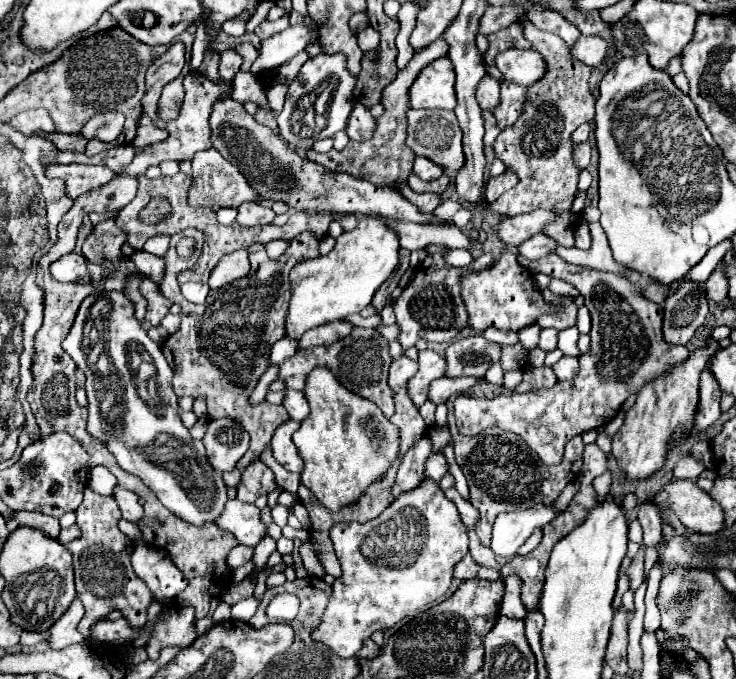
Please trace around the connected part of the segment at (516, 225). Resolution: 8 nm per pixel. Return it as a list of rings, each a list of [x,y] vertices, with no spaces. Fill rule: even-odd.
[[[534,210],[530,214],[520,214],[514,218],[504,218],[500,224],[500,240],[508,246],[520,246],[532,234],[542,232],[558,216],[548,210]]]

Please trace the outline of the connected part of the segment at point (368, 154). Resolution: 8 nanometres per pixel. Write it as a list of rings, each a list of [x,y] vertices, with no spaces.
[[[438,38],[428,48],[416,52],[414,58],[408,62],[408,66],[398,72],[396,80],[384,88],[384,92],[382,92],[382,104],[384,104],[386,112],[384,112],[384,116],[380,116],[376,120],[378,126],[376,126],[376,132],[374,132],[372,140],[366,140],[366,142],[350,142],[340,152],[330,150],[326,154],[316,154],[314,150],[308,150],[308,160],[318,162],[318,164],[322,164],[326,168],[332,168],[332,170],[338,170],[338,172],[348,172],[352,176],[370,180],[374,184],[396,186],[398,182],[406,180],[408,174],[410,174],[410,170],[412,170],[414,158],[416,158],[414,150],[406,146],[406,136],[408,136],[408,118],[406,118],[406,112],[410,110],[410,102],[408,102],[410,86],[416,80],[416,76],[422,72],[422,68],[426,68],[432,60],[438,60],[438,58],[442,58],[446,54],[448,54],[448,42],[444,38]]]

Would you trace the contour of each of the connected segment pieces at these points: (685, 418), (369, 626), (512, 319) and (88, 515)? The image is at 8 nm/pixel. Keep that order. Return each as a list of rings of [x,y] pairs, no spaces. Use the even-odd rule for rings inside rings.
[[[708,338],[704,346],[690,352],[684,364],[676,364],[676,368],[672,368],[668,374],[662,374],[640,388],[636,404],[626,412],[622,428],[612,438],[612,456],[618,460],[618,466],[626,472],[628,478],[646,478],[664,466],[668,440],[676,436],[676,432],[684,432],[684,428],[692,424],[692,412],[696,410],[698,400],[700,374],[706,368],[706,362],[718,350],[720,342]]]
[[[424,478],[414,490],[400,494],[376,520],[370,520],[370,522],[366,522],[366,524],[336,524],[336,526],[332,528],[332,532],[330,532],[330,538],[332,538],[332,542],[334,542],[336,556],[338,556],[338,560],[340,560],[340,564],[342,564],[342,576],[336,578],[336,582],[332,584],[332,598],[330,598],[330,602],[328,602],[328,606],[326,606],[326,612],[324,612],[322,618],[320,618],[320,624],[318,624],[318,626],[314,628],[314,632],[312,632],[312,640],[314,640],[314,642],[320,642],[320,644],[324,644],[324,646],[328,646],[334,654],[338,654],[338,656],[342,656],[342,658],[354,656],[354,654],[362,648],[364,640],[370,638],[376,630],[388,630],[390,626],[398,624],[403,619],[409,618],[410,621],[414,618],[413,612],[416,612],[416,610],[419,610],[420,614],[440,604],[440,600],[443,596],[445,600],[449,598],[452,595],[452,593],[449,592],[450,582],[452,582],[452,570],[454,570],[454,566],[468,554],[468,532],[466,532],[466,528],[464,528],[464,524],[462,524],[462,520],[460,520],[460,514],[456,512],[456,506],[444,496],[444,492],[440,490],[438,482],[434,482],[434,480],[430,480],[430,478]]]
[[[502,254],[498,262],[494,262],[488,270],[480,272],[484,278],[476,274],[468,274],[462,284],[462,296],[470,314],[470,326],[476,332],[484,332],[490,326],[504,328],[504,330],[522,330],[530,324],[534,324],[536,318],[550,312],[550,306],[546,302],[540,302],[542,298],[536,298],[538,292],[534,292],[534,276],[530,270],[518,264],[516,256]]]
[[[86,488],[84,500],[76,510],[76,524],[80,526],[82,536],[68,544],[68,550],[72,552],[74,574],[76,574],[76,598],[84,604],[86,610],[84,618],[78,624],[78,632],[88,632],[88,628],[96,620],[112,612],[112,596],[116,596],[114,598],[116,610],[124,614],[124,618],[132,628],[142,628],[146,624],[146,608],[154,598],[146,582],[140,580],[130,566],[134,542],[130,542],[118,530],[120,518],[122,512],[116,500],[112,500],[112,496],[100,496],[92,492],[92,488]]]

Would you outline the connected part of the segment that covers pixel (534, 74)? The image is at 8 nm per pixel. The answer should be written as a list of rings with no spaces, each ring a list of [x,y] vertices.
[[[506,50],[496,56],[496,68],[514,84],[530,86],[544,78],[546,62],[536,50]]]

